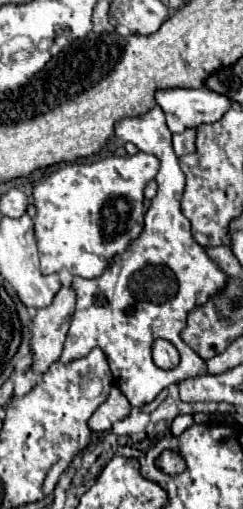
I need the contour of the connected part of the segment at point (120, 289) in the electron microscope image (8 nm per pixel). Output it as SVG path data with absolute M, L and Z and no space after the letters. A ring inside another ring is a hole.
M154 106L146 114L118 120L118 124L114 126L114 136L120 142L136 144L140 148L140 152L152 154L160 160L160 170L156 174L158 194L152 198L152 204L148 208L148 220L144 222L144 232L128 246L128 250L124 254L116 256L100 278L86 280L86 278L76 276L72 280L70 286L76 292L76 310L74 310L72 324L70 324L66 342L64 342L62 362L66 364L70 360L86 356L92 348L100 348L106 354L106 360L110 364L114 384L122 390L122 394L130 400L132 406L140 408L140 406L152 402L160 394L160 390L168 388L170 384L176 384L180 380L194 378L194 376L206 372L204 360L190 346L186 346L182 342L180 332L186 326L186 314L194 306L200 306L208 298L212 298L216 294L216 290L224 288L226 274L208 258L206 250L194 242L194 238L190 234L190 222L186 220L186 216L180 210L180 202L182 202L182 194L184 194L184 172L180 170L178 158L172 150L172 132L166 128L166 116L164 116L162 108ZM158 338L172 342L178 348L180 358L182 358L180 364L168 372L162 372L162 368L158 368L152 360L150 348L152 348L154 340L158 340Z

